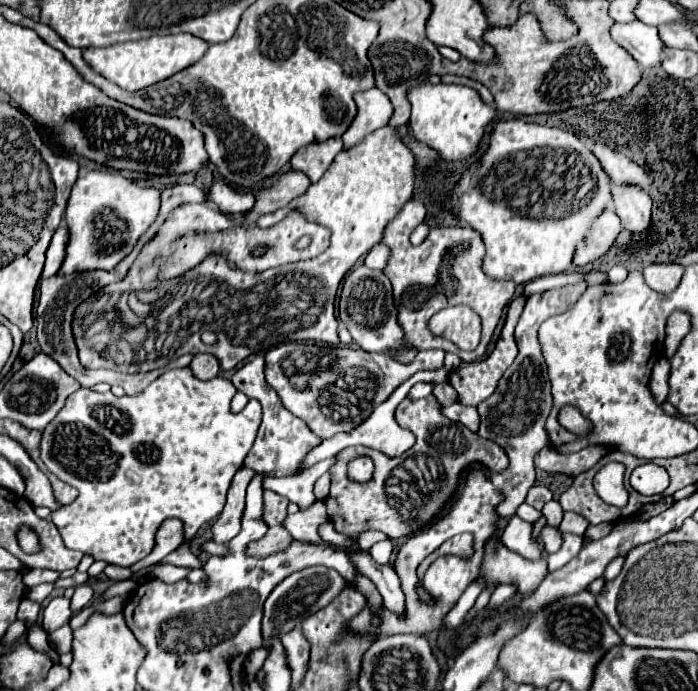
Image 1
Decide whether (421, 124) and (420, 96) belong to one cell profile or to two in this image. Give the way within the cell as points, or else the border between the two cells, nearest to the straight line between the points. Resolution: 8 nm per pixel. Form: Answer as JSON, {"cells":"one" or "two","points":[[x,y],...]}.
{"cells":"one","points":[[423,110]]}

